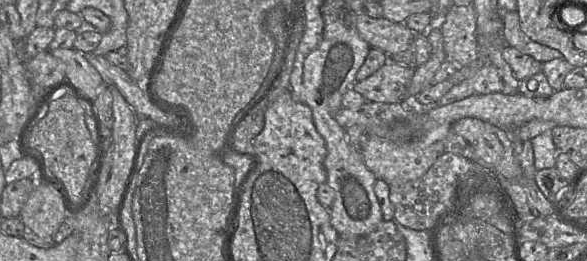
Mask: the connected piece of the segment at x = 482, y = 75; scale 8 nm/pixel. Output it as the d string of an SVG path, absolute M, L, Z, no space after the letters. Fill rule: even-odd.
M487 64L482 66L472 77L462 81L448 91L438 102L444 106L473 95L487 95L502 92L503 83L496 68Z

